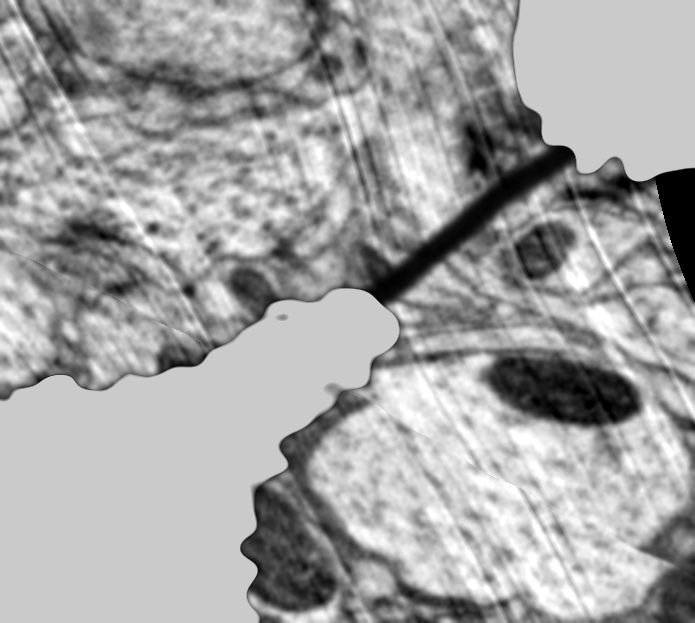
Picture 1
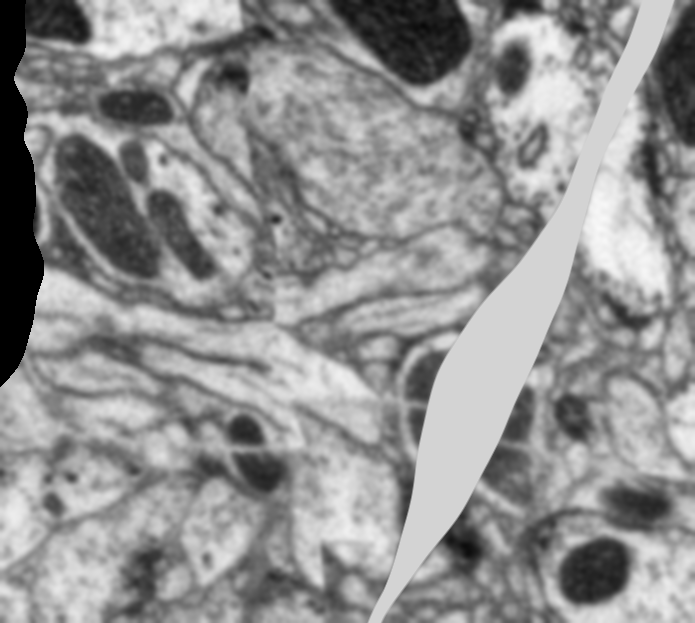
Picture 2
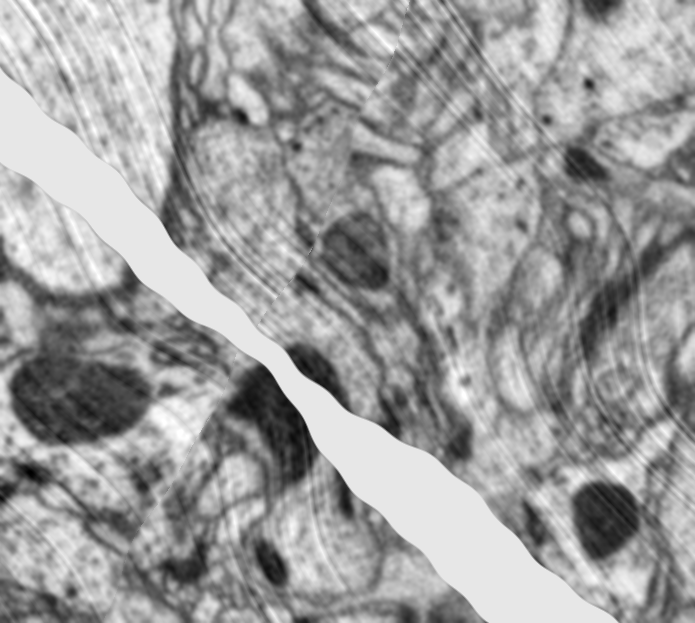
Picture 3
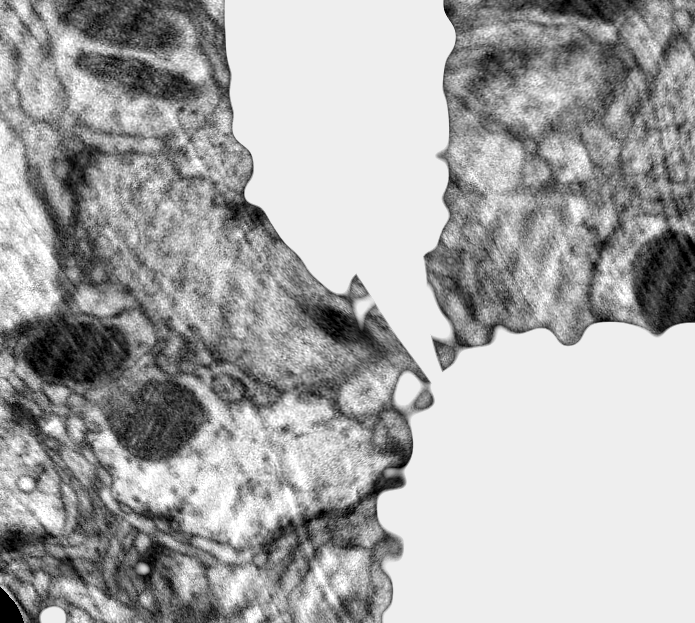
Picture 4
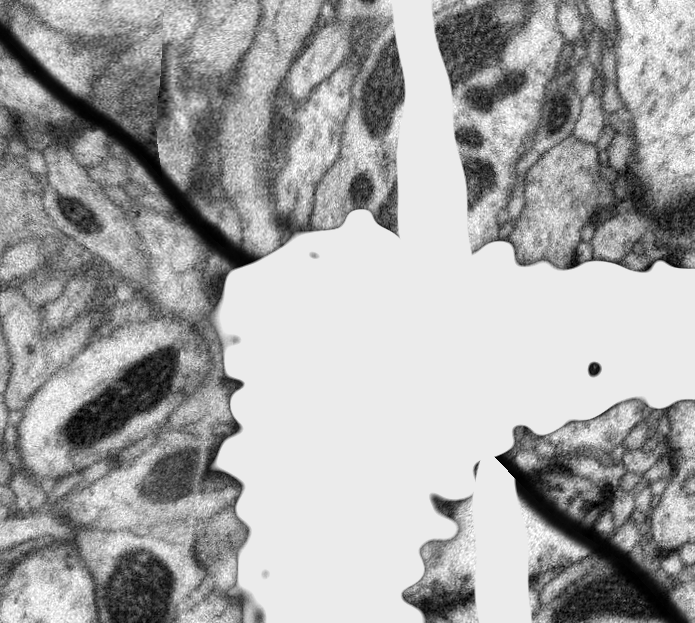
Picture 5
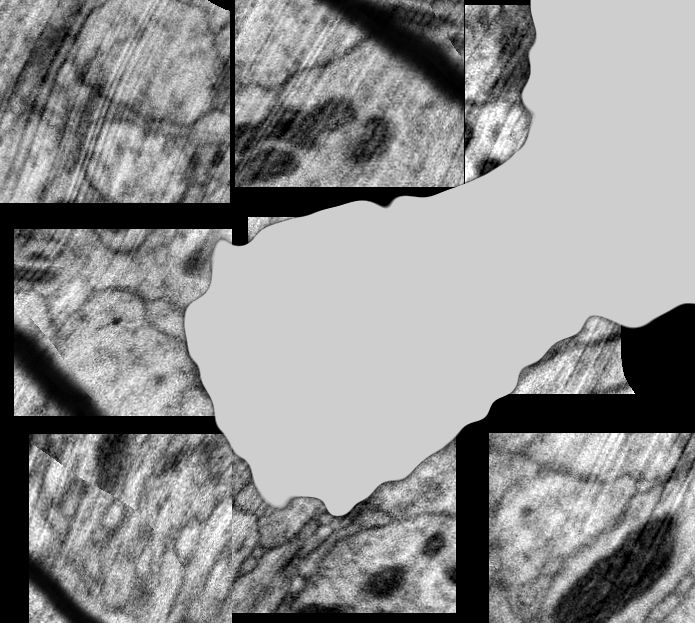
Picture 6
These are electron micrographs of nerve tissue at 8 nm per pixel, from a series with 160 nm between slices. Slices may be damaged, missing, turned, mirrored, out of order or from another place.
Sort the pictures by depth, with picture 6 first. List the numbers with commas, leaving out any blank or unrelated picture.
6, 5, 2, 4, 3, 1

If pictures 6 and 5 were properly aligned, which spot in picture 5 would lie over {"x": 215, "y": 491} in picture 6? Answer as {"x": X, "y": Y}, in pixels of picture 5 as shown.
{"x": 39, "y": 229}

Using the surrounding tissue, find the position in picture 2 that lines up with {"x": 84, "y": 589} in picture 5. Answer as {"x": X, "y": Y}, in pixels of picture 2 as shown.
{"x": 608, "y": 551}

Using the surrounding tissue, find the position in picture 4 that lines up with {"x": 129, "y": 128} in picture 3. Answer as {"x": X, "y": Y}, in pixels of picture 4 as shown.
{"x": 34, "y": 248}

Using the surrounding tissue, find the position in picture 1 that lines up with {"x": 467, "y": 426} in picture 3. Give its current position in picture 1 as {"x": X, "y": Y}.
{"x": 97, "y": 211}

